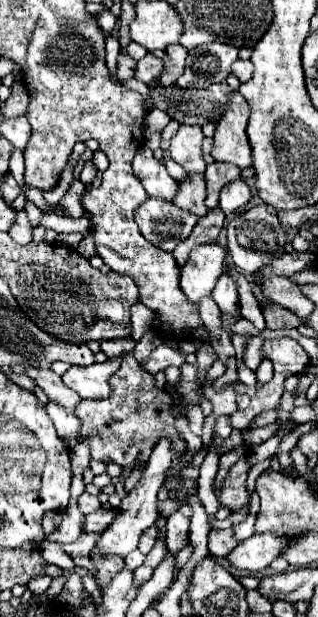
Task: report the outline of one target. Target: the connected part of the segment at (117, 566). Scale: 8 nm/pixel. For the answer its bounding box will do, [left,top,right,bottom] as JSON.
[94,558,124,586]

